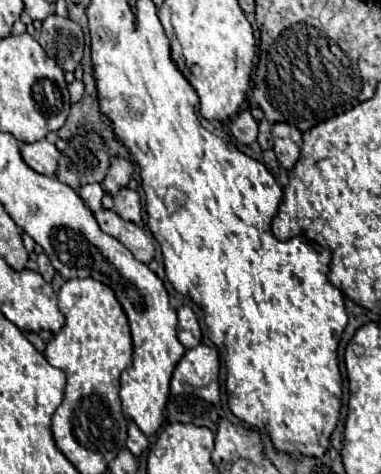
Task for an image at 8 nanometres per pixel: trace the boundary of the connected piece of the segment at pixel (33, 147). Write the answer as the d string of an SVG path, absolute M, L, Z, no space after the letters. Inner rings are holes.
M38 140L32 144L20 144L20 154L24 162L44 176L54 176L58 170L58 160L62 152L48 140Z

